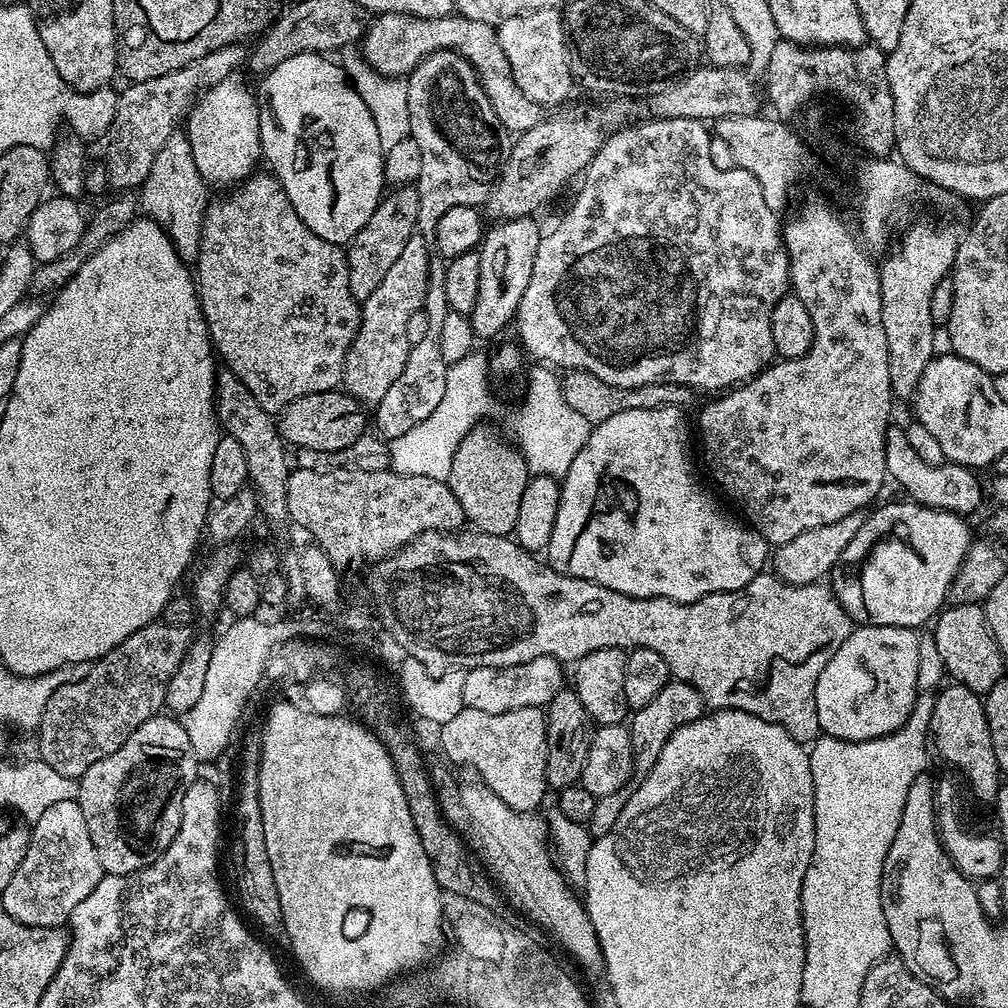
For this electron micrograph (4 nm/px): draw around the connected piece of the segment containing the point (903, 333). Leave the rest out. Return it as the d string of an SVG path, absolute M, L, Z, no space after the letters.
M920 220L917 224L912 224L904 232L904 237L900 241L895 241L896 249L885 258L884 264L879 265L880 269L880 289L882 290L882 330L886 330L886 350L888 351L888 365L890 366L890 382L892 383L893 397L908 396L915 397L916 387L918 386L918 378L922 378L922 370L926 370L926 366L933 358L933 335L936 328L934 318L930 318L930 297L934 294L934 286L938 286L938 282L942 282L952 271L952 264L956 261L956 248L959 246L961 237L956 236L956 232L948 224L939 224L936 220Z

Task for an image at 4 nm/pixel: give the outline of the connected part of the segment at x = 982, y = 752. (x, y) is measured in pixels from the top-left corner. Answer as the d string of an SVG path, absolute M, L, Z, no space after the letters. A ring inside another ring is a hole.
M948 682L936 692L932 718L931 743L948 764L953 764L968 779L972 792L980 800L995 801L1002 783L998 758L994 758L994 742L990 742L990 726L986 722L984 701L977 693L959 682Z

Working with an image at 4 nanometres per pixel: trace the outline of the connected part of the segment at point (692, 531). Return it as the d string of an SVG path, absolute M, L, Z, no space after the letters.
M683 408L622 410L622 414L606 418L606 422L595 425L589 431L586 446L578 450L578 458L570 462L570 470L563 476L560 485L558 518L554 518L554 534L550 534L550 542L546 549L547 563L554 571L589 580L610 590L618 590L618 594L630 594L634 598L670 598L683 604L692 604L698 598L706 598L712 592L738 590L765 571L770 560L768 541L763 540L755 528L745 526L739 519L736 521L730 513L723 512L719 502L700 485L700 480L692 469L692 444L688 441L688 420L684 416L687 415Z

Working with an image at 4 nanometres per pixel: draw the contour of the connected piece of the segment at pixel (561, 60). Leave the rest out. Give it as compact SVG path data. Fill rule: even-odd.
M560 8L534 10L526 14L518 14L514 18L506 18L498 25L496 33L502 42L502 50L506 50L512 74L522 92L526 94L526 98L530 98L541 106L547 106L547 104L560 104L571 94L572 76L574 80L574 56L570 51L570 41L566 35Z

